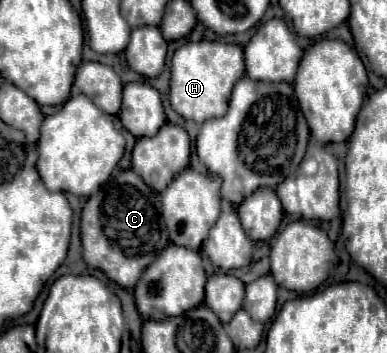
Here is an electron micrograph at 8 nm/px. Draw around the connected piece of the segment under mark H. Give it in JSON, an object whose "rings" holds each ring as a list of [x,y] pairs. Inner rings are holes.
{"rings":[[[212,40],[186,42],[172,56],[170,68],[170,104],[172,108],[192,122],[206,122],[226,114],[226,104],[230,100],[232,86],[244,76],[242,46],[222,44]]]}

